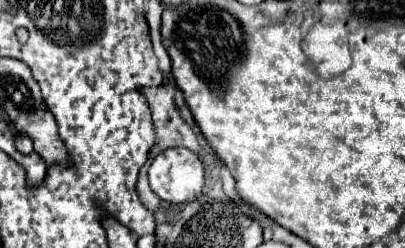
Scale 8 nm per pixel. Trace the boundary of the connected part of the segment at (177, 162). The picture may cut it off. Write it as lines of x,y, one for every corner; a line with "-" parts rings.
167,149
149,167
153,193
169,203
189,203
201,197
205,183
203,163
189,149

